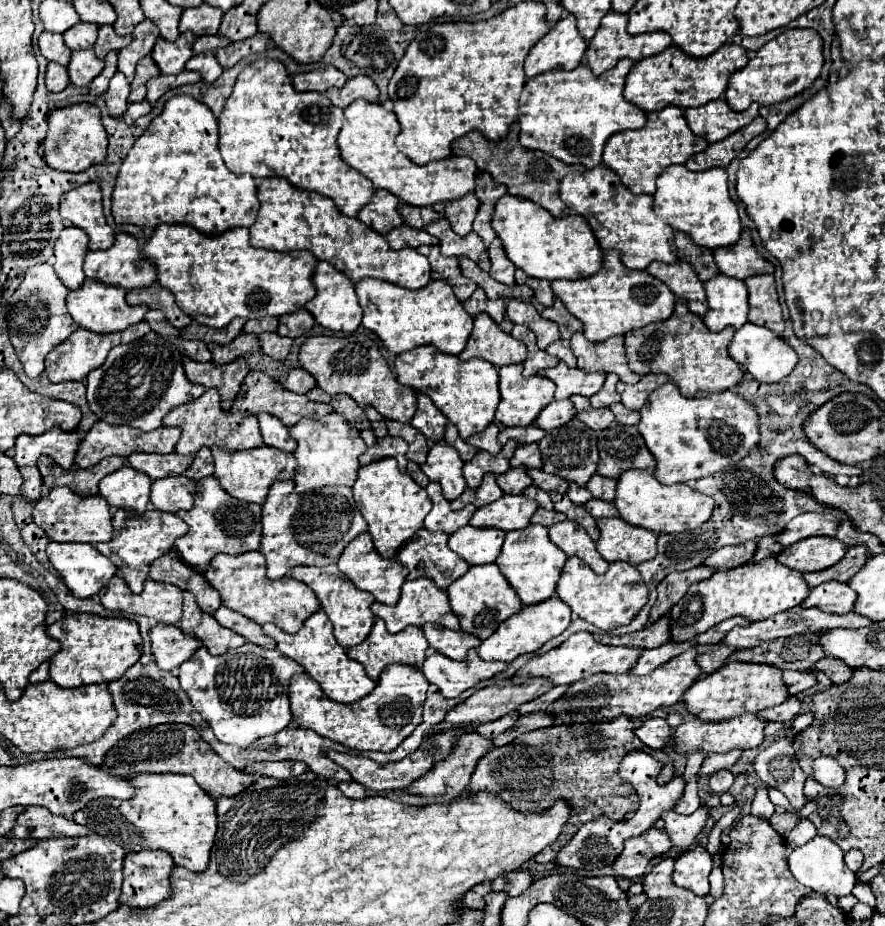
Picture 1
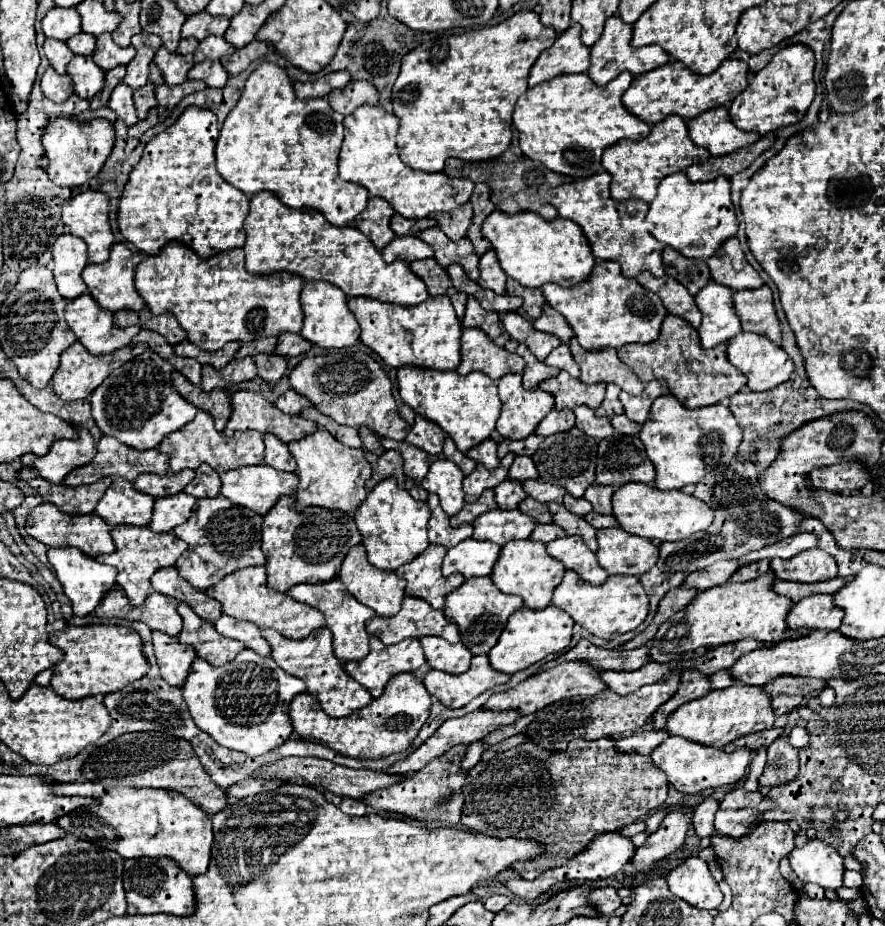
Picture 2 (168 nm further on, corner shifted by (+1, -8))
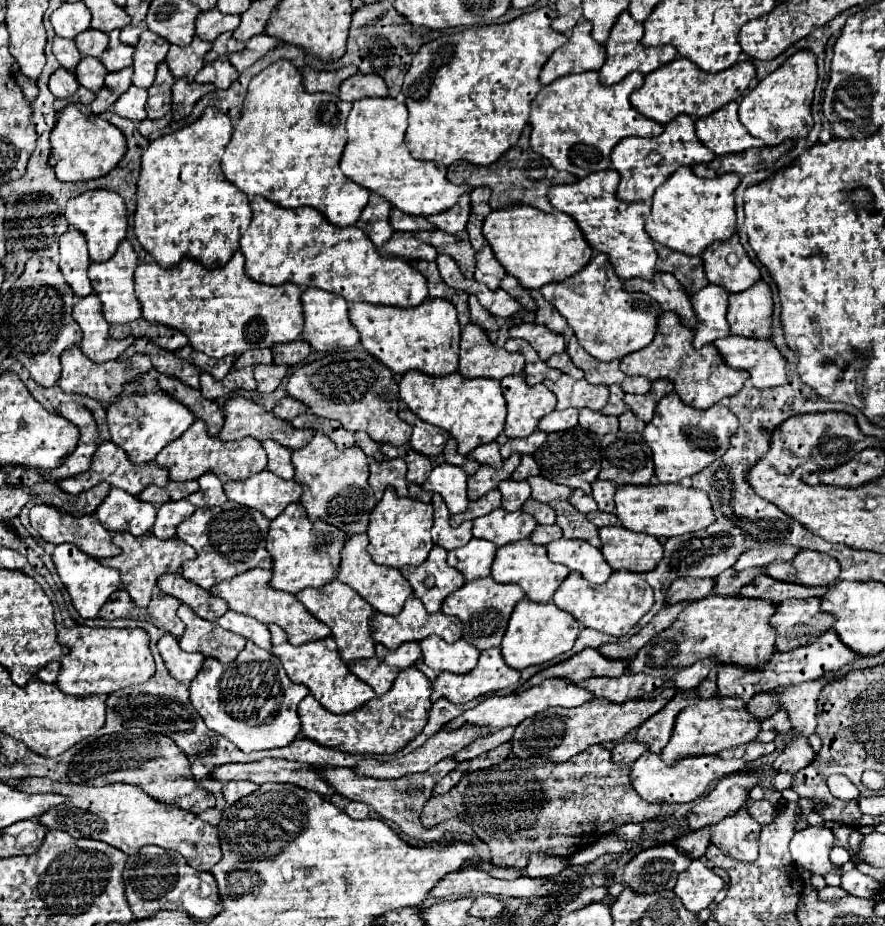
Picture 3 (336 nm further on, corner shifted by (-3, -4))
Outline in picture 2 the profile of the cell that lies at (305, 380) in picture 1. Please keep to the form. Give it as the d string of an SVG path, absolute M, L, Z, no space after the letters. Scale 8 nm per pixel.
M289 389L287 393L283 393L277 401L275 401L275 405L283 411L283 413L289 413L289 415L297 415L301 409L305 409L305 407L311 407L311 401L307 399L307 397L303 397L303 395L299 395L297 391L293 391L293 389Z

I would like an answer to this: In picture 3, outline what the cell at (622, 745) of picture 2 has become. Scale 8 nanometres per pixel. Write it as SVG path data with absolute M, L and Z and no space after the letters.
M625 741L625 743L617 743L611 749L611 759L613 759L613 763L619 763L619 765L633 765L643 755L643 751L647 751L647 747L643 743Z

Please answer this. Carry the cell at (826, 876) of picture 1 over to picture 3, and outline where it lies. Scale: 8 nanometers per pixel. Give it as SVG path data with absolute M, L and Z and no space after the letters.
M807 825L791 839L791 857L797 867L809 869L811 873L833 873L835 867L829 861L833 843L835 837L831 829L825 825Z

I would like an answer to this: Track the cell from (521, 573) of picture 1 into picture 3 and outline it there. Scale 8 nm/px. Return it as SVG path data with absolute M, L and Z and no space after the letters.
M529 539L515 541L515 543L509 543L509 545L499 547L497 549L497 557L495 557L491 569L493 569L491 571L491 577L497 583L517 583L517 585L521 585L523 591L525 591L525 595L531 601L535 601L535 603L549 603L551 597L553 597L553 593L557 591L557 587L563 583L565 575L569 573L567 567L563 567L559 563L553 563L547 557L545 547L535 545Z

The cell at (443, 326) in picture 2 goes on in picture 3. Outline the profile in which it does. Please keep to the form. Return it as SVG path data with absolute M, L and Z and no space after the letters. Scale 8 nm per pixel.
M427 299L413 309L353 303L349 321L359 331L361 345L397 375L415 369L431 377L443 377L457 371L461 327L455 307L445 299Z

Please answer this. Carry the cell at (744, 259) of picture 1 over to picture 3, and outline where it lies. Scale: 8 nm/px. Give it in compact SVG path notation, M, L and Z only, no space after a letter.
M737 235L711 243L701 259L707 281L725 287L729 293L739 293L759 281L759 269L747 257Z

